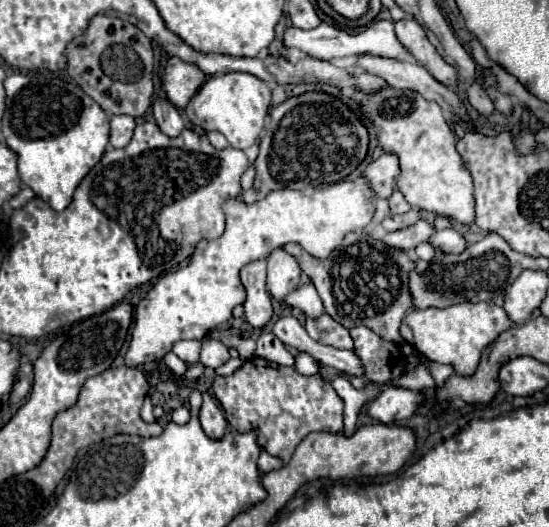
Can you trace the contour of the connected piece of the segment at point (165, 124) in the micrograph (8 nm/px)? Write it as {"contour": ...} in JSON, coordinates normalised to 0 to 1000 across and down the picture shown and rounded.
{"contour":[[[297,180],[279,192],[279,218],[282,218],[282,230],[293,241],[293,249],[308,260],[322,260],[330,252],[330,245],[337,241],[337,230],[326,218],[326,211],[319,207],[319,199]]]}

